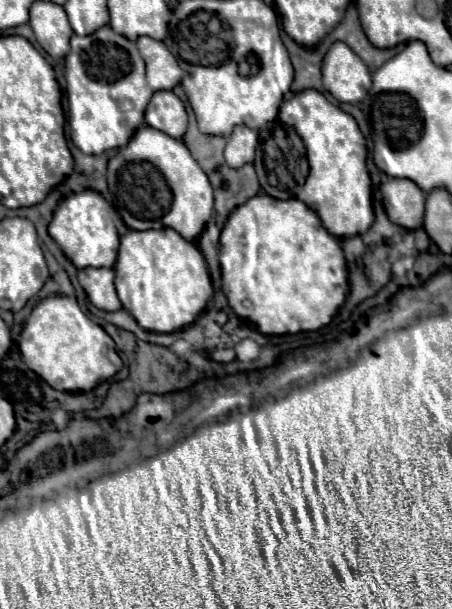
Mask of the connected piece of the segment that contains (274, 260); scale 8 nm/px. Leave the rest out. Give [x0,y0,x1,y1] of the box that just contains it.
[218,194,348,334]

